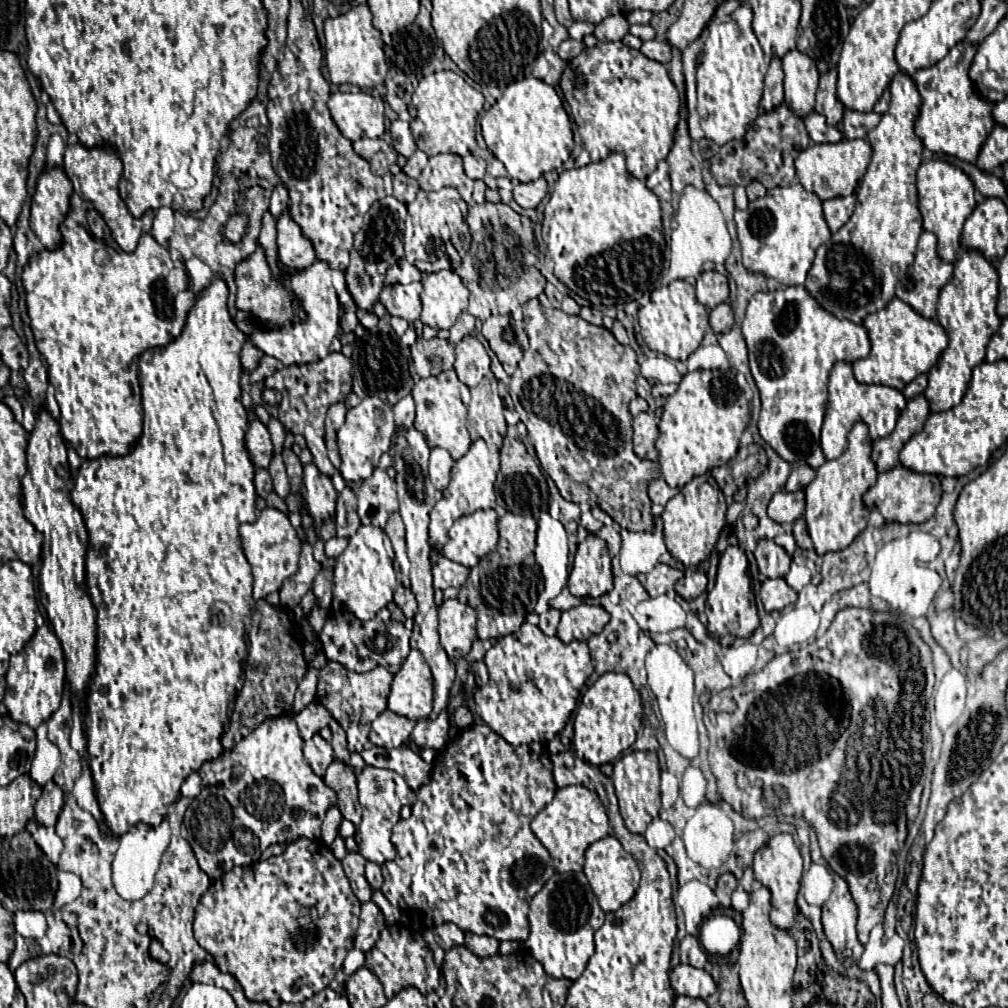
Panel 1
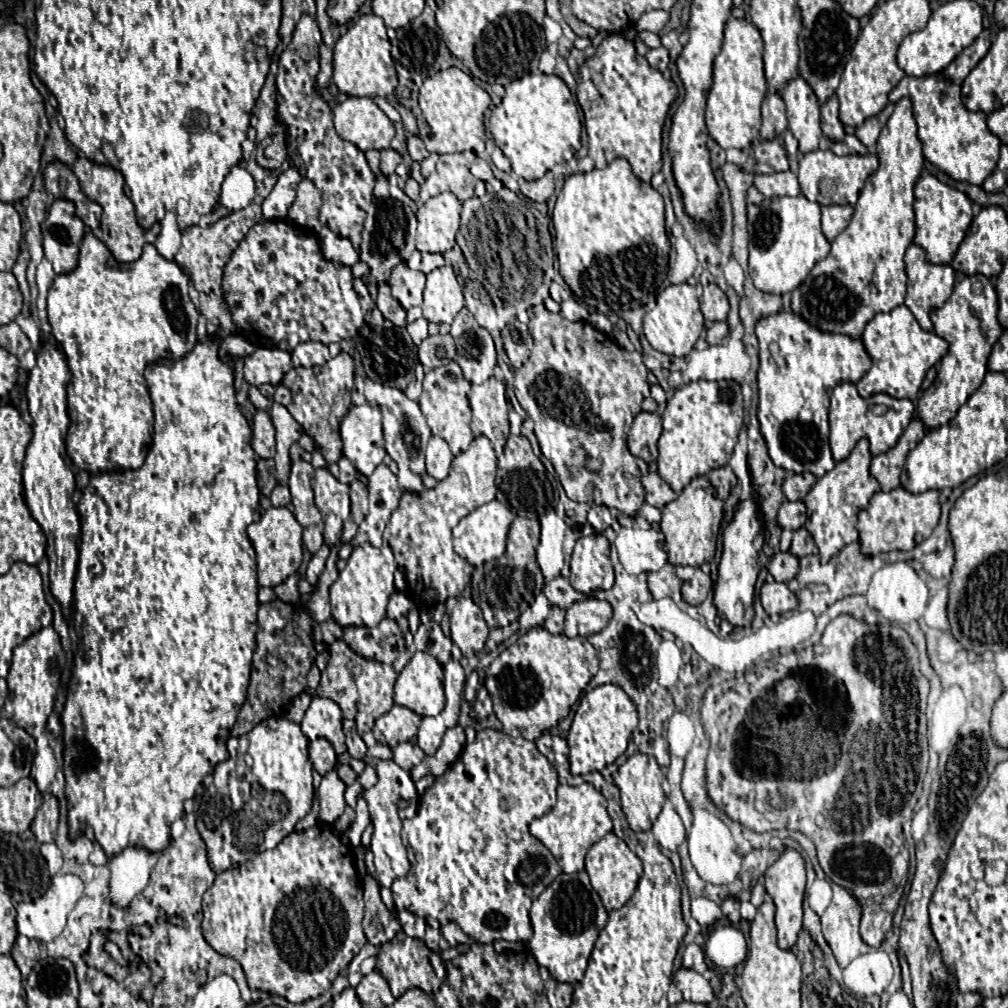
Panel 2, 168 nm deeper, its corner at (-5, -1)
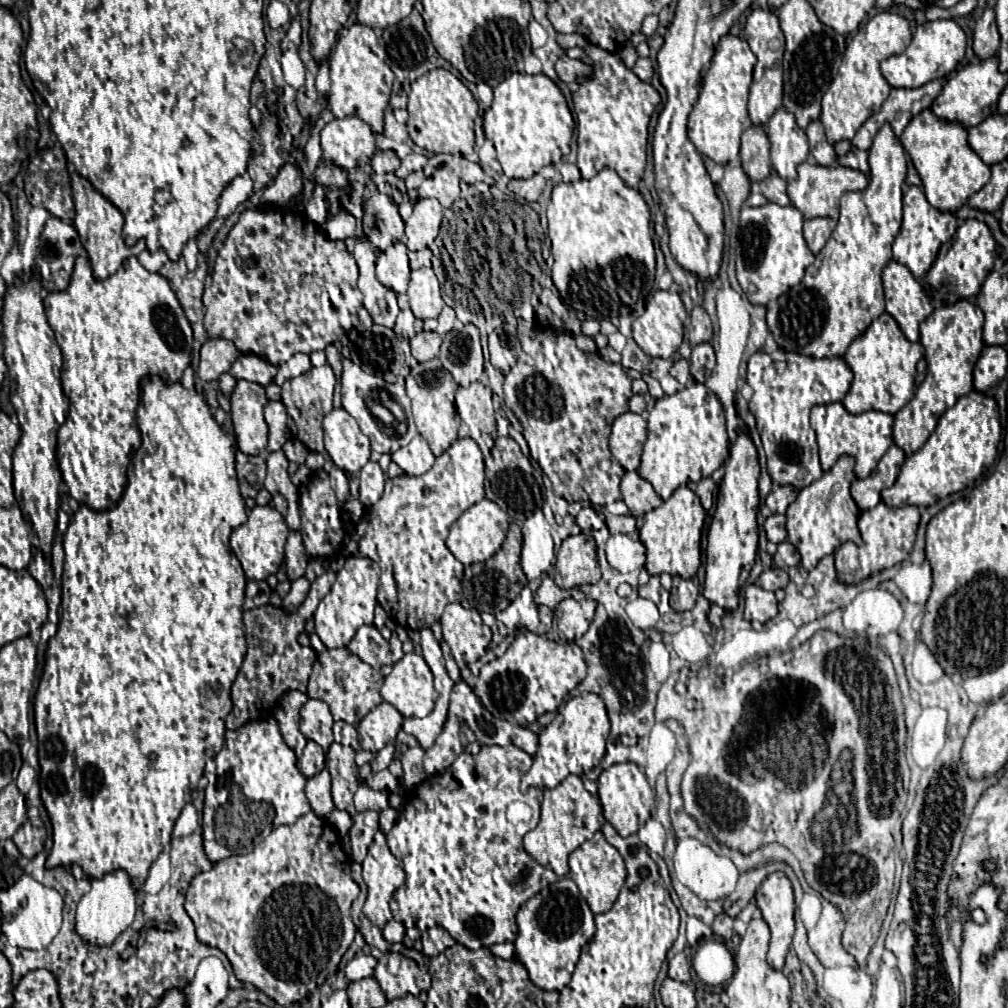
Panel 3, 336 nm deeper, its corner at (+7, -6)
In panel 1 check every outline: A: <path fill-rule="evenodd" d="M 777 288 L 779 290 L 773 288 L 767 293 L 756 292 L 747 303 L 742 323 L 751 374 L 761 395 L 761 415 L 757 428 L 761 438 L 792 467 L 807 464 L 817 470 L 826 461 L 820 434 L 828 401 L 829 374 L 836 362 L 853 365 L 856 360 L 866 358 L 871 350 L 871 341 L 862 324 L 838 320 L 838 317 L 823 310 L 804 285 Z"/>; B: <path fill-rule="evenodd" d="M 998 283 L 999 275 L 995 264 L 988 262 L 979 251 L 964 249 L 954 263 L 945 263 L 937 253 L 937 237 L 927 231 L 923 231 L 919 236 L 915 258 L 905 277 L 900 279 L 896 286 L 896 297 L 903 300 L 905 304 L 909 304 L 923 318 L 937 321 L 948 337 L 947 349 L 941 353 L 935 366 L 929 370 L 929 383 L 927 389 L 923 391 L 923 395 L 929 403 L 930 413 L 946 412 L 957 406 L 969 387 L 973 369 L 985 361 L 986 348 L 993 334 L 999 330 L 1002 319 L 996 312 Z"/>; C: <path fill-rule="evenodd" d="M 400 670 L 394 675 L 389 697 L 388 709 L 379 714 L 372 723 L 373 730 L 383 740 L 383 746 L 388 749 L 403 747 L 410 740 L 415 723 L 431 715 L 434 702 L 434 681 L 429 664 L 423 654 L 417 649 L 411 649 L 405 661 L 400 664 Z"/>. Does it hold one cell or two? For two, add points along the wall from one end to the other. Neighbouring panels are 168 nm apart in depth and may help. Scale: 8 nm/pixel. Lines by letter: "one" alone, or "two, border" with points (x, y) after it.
A: one
B: two, border (954, 263), (952, 276), (939, 290), (935, 305), (935, 319)
C: two, border (388, 709), (404, 715), (415, 722)

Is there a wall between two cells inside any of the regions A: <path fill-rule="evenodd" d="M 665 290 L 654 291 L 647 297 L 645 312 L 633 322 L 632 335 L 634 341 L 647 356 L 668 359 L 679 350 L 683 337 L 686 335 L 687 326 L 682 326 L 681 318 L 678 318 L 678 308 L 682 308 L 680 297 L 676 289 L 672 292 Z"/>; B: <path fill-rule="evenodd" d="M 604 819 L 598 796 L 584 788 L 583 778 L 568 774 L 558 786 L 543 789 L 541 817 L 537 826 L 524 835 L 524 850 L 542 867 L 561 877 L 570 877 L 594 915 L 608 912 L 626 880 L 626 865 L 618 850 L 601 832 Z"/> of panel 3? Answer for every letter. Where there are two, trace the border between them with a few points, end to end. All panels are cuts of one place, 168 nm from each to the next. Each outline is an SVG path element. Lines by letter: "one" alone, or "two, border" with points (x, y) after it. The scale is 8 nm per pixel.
A: one
B: two, border (600, 830), (598, 829), (569, 854), (567, 876)

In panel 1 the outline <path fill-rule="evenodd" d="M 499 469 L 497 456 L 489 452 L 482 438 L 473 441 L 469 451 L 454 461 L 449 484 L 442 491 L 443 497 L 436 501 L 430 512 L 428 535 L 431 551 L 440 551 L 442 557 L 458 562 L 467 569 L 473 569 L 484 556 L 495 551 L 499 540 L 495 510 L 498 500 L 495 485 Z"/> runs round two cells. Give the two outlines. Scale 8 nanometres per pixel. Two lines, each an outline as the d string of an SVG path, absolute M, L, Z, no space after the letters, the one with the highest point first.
M478 438L472 442L469 451L455 460L451 468L450 481L442 491L442 498L436 501L430 512L428 524L429 544L431 551L442 551L444 544L448 541L448 533L457 518L471 514L477 510L495 509L496 502L496 477L499 472L499 460L493 456L487 448L485 440Z
M495 509L477 510L455 520L448 533L448 541L442 548L442 557L458 562L467 569L481 563L484 556L494 552L499 540L498 515Z

